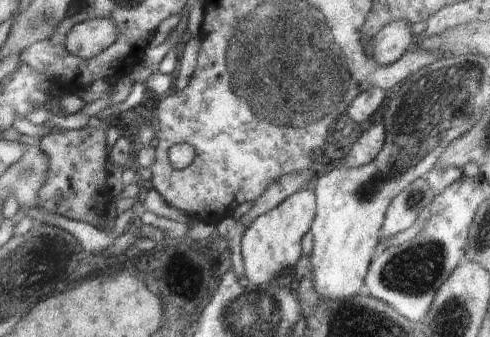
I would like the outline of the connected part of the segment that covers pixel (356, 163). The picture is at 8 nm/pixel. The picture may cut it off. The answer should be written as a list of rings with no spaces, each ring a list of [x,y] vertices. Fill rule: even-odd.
[[[382,124],[372,126],[370,130],[366,130],[366,132],[354,142],[348,157],[345,158],[344,166],[358,168],[374,160],[376,155],[382,150],[384,141],[384,126],[382,126]]]

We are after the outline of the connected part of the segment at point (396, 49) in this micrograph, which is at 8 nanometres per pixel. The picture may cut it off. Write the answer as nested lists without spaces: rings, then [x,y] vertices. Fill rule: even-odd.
[[[405,20],[391,22],[381,28],[372,38],[373,57],[379,66],[395,63],[411,47],[416,45],[411,24]]]

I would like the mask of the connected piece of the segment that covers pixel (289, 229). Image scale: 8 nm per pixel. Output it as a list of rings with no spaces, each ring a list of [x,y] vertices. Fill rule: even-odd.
[[[307,187],[288,198],[285,198],[276,208],[259,216],[243,233],[241,237],[241,253],[244,261],[246,278],[254,285],[272,282],[276,274],[293,269],[302,255],[301,240],[306,232],[311,230],[316,214],[315,192]]]

